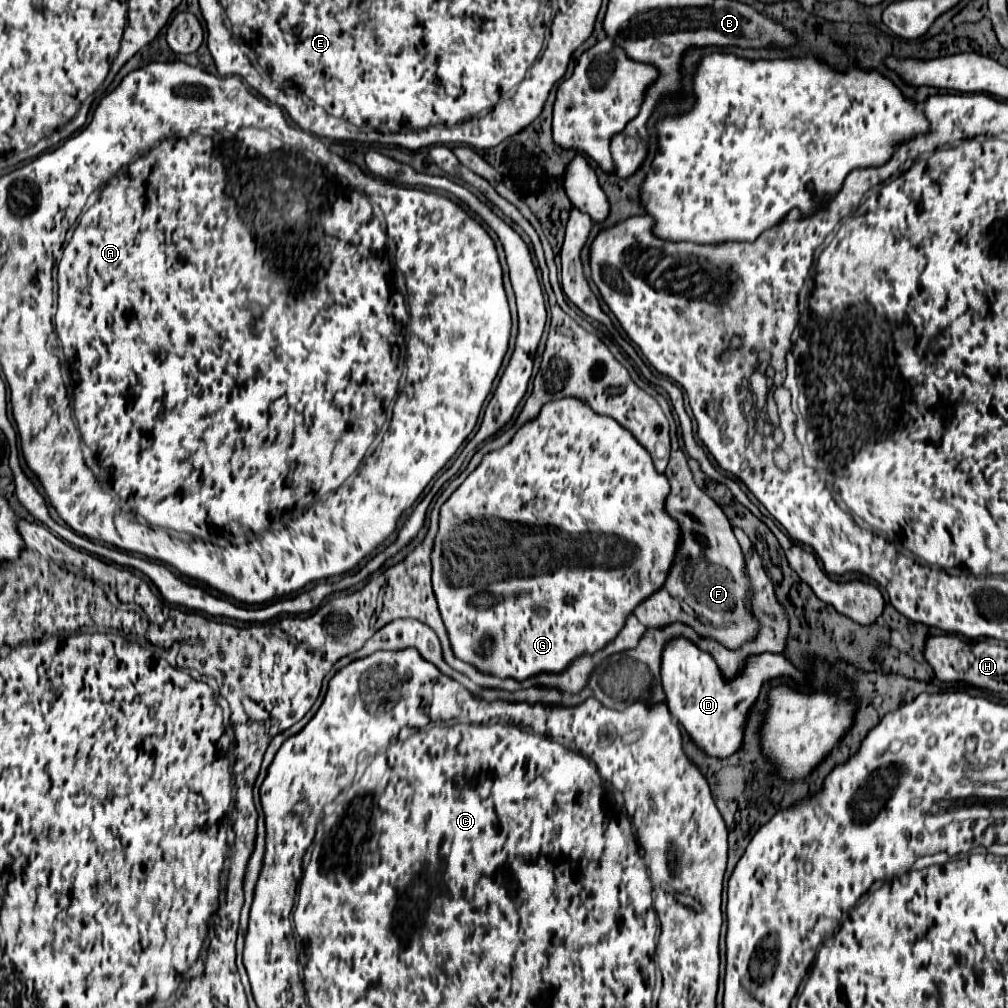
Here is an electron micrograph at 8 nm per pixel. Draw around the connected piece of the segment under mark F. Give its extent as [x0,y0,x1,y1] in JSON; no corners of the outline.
[635,434,759,650]

